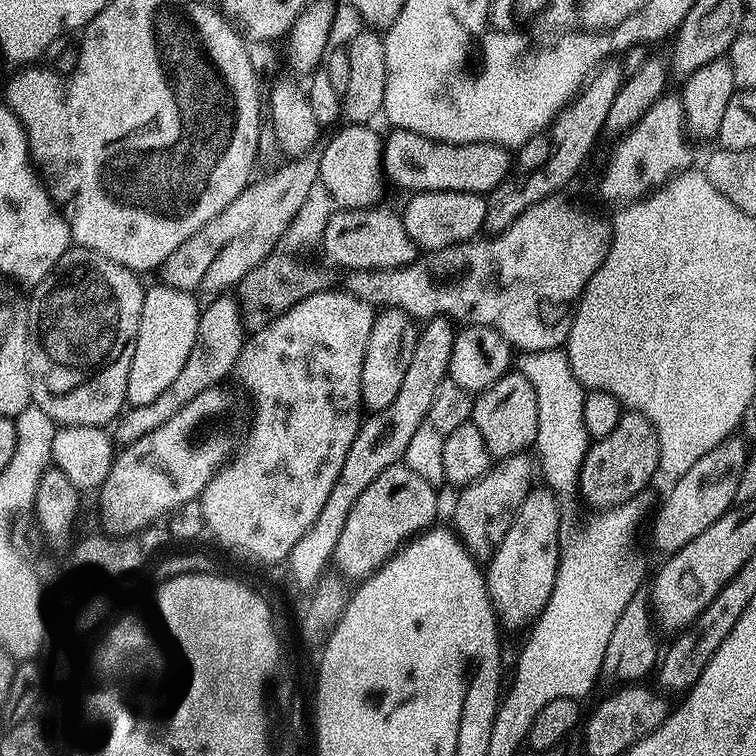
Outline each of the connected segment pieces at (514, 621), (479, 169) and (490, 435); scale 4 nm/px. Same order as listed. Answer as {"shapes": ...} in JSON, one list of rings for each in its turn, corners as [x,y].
{"shapes":[[[[534,486],[518,506],[506,538],[496,547],[486,564],[488,597],[492,600],[499,623],[505,629],[535,624],[554,590],[556,570],[560,567],[560,504],[555,492],[547,486]]],[[[405,128],[389,131],[384,140],[384,174],[409,193],[493,192],[507,178],[514,163],[509,149],[501,144],[443,144]]],[[[515,370],[498,378],[498,382],[473,399],[470,423],[478,426],[482,442],[486,442],[486,450],[496,460],[527,453],[535,445],[538,434],[538,398],[534,394],[534,386],[530,386],[530,378]]]]}

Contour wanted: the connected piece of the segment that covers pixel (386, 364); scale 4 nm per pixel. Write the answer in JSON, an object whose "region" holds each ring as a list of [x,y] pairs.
{"region":[[[386,308],[376,312],[376,321],[370,330],[370,342],[366,342],[366,358],[360,375],[360,403],[369,413],[381,412],[394,402],[394,397],[402,387],[402,378],[406,375],[406,369],[410,367],[410,354],[414,354],[418,324],[415,319],[400,308]]]}

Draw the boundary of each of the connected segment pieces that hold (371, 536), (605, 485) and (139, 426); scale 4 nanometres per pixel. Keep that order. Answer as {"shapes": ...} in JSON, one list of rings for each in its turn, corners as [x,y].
{"shapes":[[[[402,462],[382,470],[382,474],[378,474],[378,478],[374,478],[374,482],[370,482],[362,494],[358,494],[358,502],[354,502],[353,509],[346,516],[346,526],[342,526],[342,535],[338,537],[338,546],[332,555],[335,571],[352,582],[363,582],[374,575],[388,563],[391,556],[400,551],[405,542],[437,523],[436,492],[434,485],[419,474],[414,474],[414,470]]],[[[625,411],[614,430],[597,439],[589,447],[582,462],[578,496],[581,496],[592,510],[625,504],[647,489],[644,487],[651,482],[652,475],[657,475],[659,466],[660,447],[654,426],[641,412]]],[[[220,294],[207,305],[203,305],[198,322],[198,334],[194,342],[194,350],[190,350],[190,358],[186,358],[186,366],[182,366],[182,374],[154,398],[152,404],[146,406],[128,406],[121,411],[115,421],[114,440],[117,445],[127,446],[142,438],[150,430],[156,430],[166,422],[166,418],[174,418],[186,402],[198,398],[202,390],[210,390],[225,383],[224,379],[233,375],[234,369],[240,362],[240,351],[244,349],[246,329],[244,320],[240,316],[240,301],[235,295]]]]}

